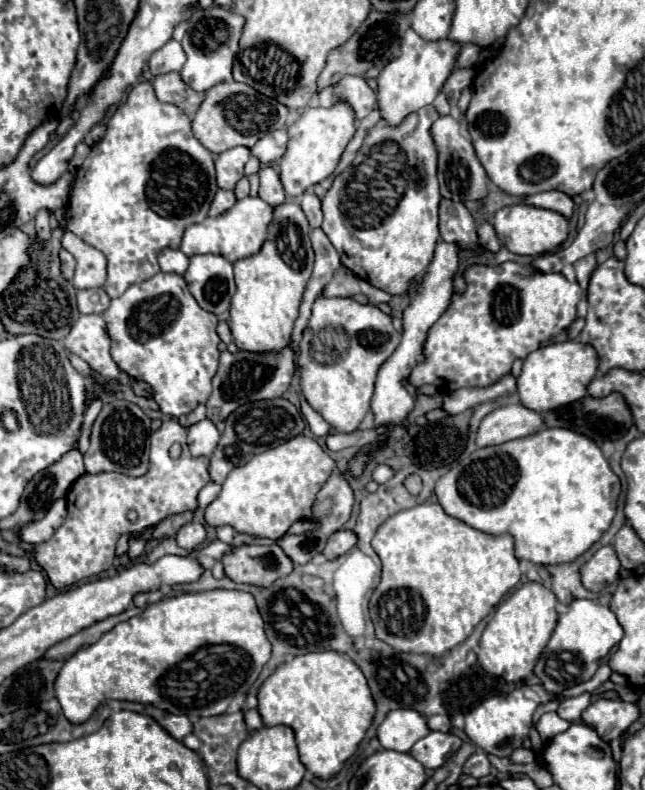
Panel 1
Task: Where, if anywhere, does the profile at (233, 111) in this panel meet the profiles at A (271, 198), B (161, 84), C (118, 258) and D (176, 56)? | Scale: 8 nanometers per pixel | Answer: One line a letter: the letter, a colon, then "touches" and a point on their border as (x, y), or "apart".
A: apart
B: touches (199, 105)
C: touches (199, 141)
D: apart

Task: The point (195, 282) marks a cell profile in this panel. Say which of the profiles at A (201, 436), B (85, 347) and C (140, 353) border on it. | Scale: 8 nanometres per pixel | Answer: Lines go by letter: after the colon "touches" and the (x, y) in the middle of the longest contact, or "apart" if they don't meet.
A: apart
B: apart
C: touches (196, 300)

